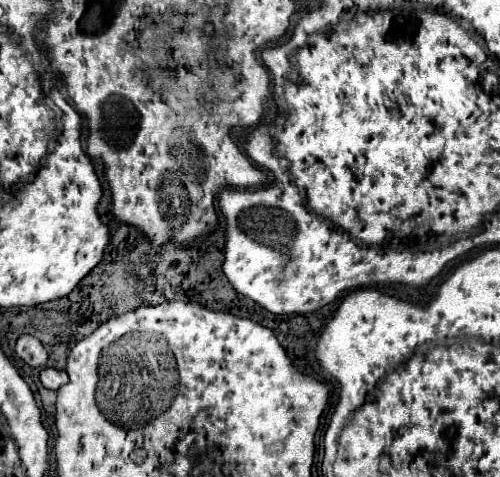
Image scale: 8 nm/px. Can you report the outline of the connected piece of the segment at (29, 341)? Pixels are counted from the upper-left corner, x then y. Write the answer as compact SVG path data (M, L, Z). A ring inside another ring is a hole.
M22 334L16 340L16 354L32 368L44 368L48 362L48 352L42 342L30 334Z

